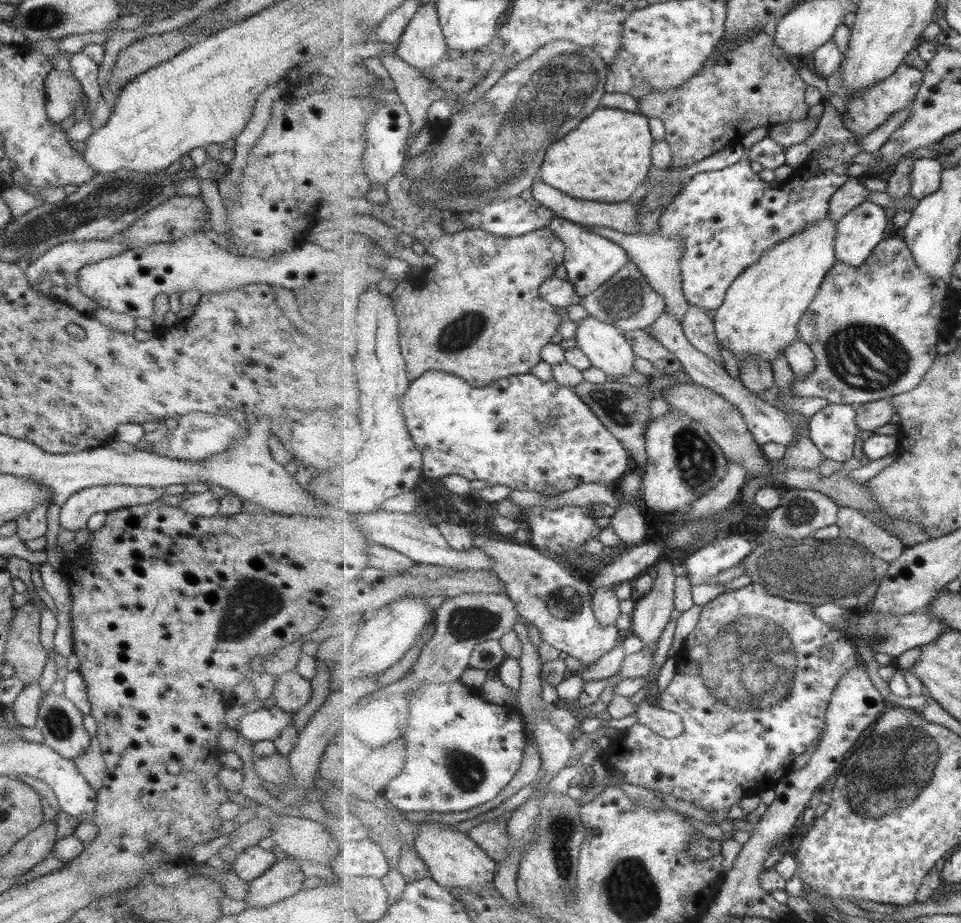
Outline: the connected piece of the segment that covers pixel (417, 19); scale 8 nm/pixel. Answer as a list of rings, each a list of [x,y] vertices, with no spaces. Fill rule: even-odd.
[[[422,4],[401,38],[397,54],[423,71],[444,62],[449,50],[437,4]]]

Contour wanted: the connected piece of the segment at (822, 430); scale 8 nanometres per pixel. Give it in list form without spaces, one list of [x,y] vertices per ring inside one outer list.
[[[831,404],[822,410],[822,413],[811,417],[811,438],[828,459],[839,463],[848,462],[855,457],[857,448],[858,434],[861,428],[857,424],[857,408],[848,404]]]

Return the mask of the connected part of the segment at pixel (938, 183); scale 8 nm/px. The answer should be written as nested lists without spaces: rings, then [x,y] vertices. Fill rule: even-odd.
[[[919,158],[913,174],[913,191],[911,195],[919,201],[939,192],[943,188],[944,166],[943,160]]]

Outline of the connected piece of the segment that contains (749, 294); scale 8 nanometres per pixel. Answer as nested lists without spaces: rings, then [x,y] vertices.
[[[830,217],[825,218],[803,232],[795,234],[786,242],[775,246],[763,260],[753,264],[731,286],[726,304],[717,310],[715,325],[719,342],[739,358],[740,366],[742,366],[742,360],[747,360],[749,356],[757,356],[759,360],[766,362],[776,362],[783,352],[787,352],[801,338],[800,323],[816,300],[825,278],[838,262],[837,234],[838,222]]]

